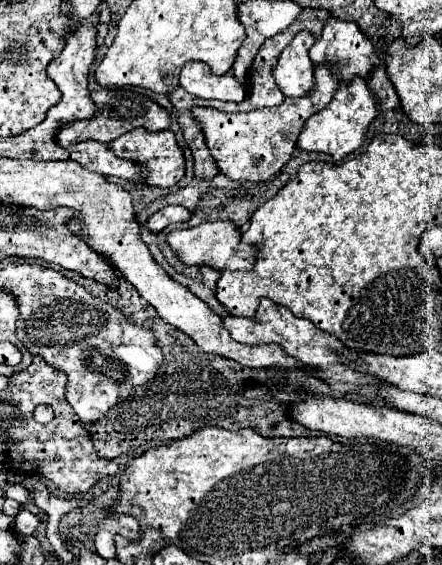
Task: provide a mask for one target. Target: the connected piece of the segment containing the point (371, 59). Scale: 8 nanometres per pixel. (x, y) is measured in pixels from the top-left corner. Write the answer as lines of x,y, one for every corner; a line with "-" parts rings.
330,17
322,29
322,35
314,41
314,45
310,47
310,59
312,63
324,63
324,61
332,61
334,71
342,77
338,77
340,81
350,81
354,75
366,77
376,65
378,65
378,57
374,53
374,45
372,41
360,31
360,27
352,21
344,21
338,17

